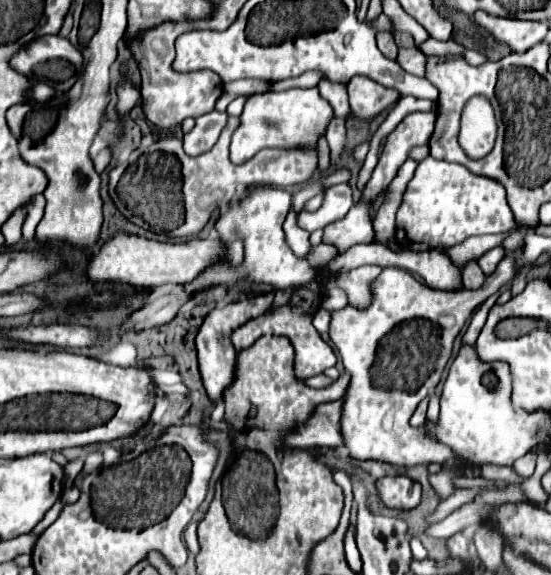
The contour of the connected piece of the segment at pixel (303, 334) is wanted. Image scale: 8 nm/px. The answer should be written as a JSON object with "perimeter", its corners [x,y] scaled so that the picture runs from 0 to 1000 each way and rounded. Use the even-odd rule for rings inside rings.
{"perimeter":[[[579,483],[572,490],[564,490],[564,494],[557,494],[557,497],[539,497],[528,525],[521,532],[492,539],[492,543],[470,550],[463,557],[452,557],[448,563],[441,563],[437,570],[430,570],[423,577],[423,602],[426,602],[426,609],[452,605],[477,581],[506,581],[506,584],[521,584],[528,591],[528,598],[535,602],[535,654],[539,657],[554,661],[554,657],[575,654],[586,643],[608,637],[608,616],[604,616],[601,602],[583,591],[583,584],[575,581],[575,574],[564,563],[568,543],[583,529],[583,518],[586,518],[586,497],[583,497]]]}

